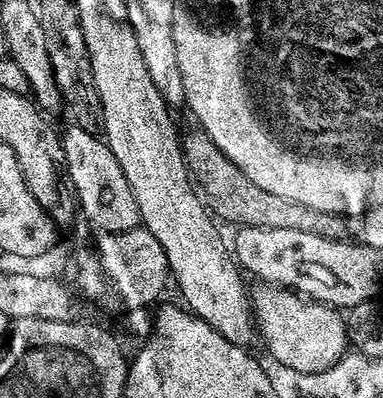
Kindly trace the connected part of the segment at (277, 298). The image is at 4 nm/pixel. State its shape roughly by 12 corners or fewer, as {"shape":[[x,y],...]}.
{"shape":[[274,283],[252,288],[256,334],[292,373],[347,354],[338,308]]}

